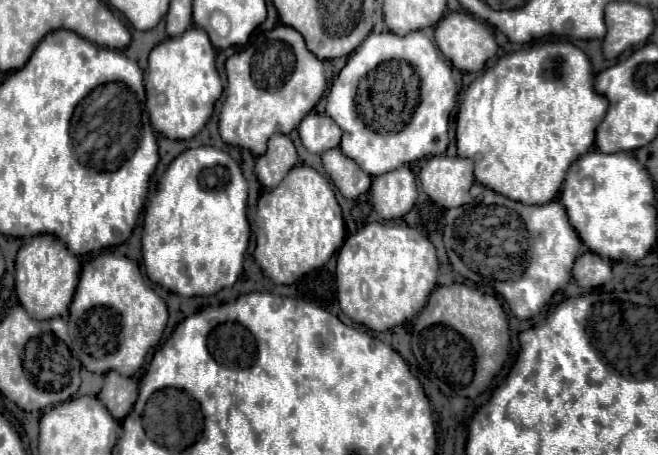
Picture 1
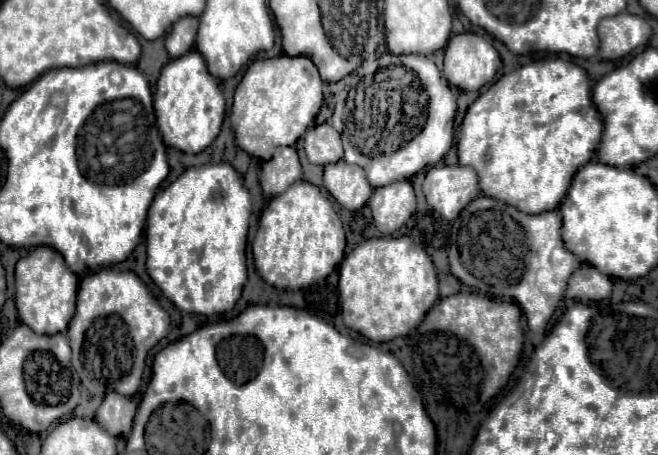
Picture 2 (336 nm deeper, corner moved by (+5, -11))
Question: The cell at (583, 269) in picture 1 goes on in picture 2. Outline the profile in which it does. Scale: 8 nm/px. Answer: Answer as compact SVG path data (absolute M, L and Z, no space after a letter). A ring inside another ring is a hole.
M583 263L575 275L571 275L565 295L579 301L607 299L607 295L611 295L611 279L597 271L593 265Z

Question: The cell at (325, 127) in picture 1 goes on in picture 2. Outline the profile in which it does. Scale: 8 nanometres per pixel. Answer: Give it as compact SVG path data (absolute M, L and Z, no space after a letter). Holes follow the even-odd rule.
M321 123L321 125L307 129L305 153L313 165L323 167L327 163L337 163L343 157L339 133L329 123Z

